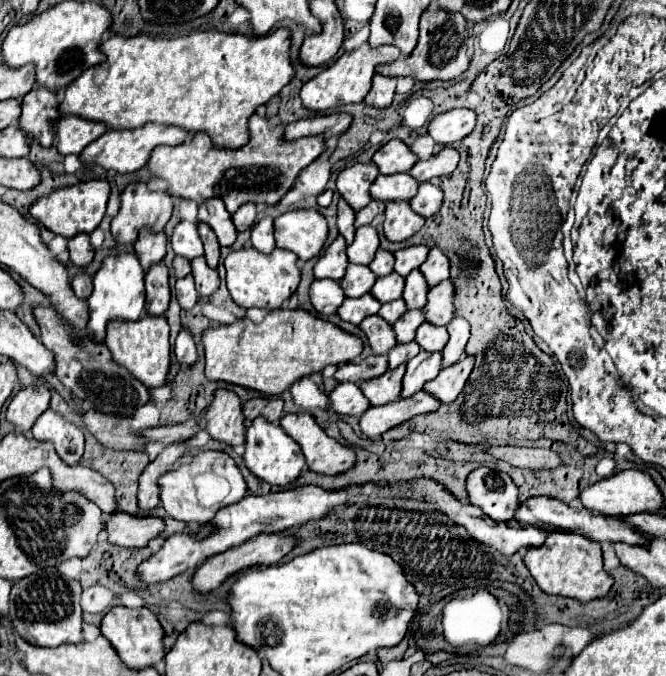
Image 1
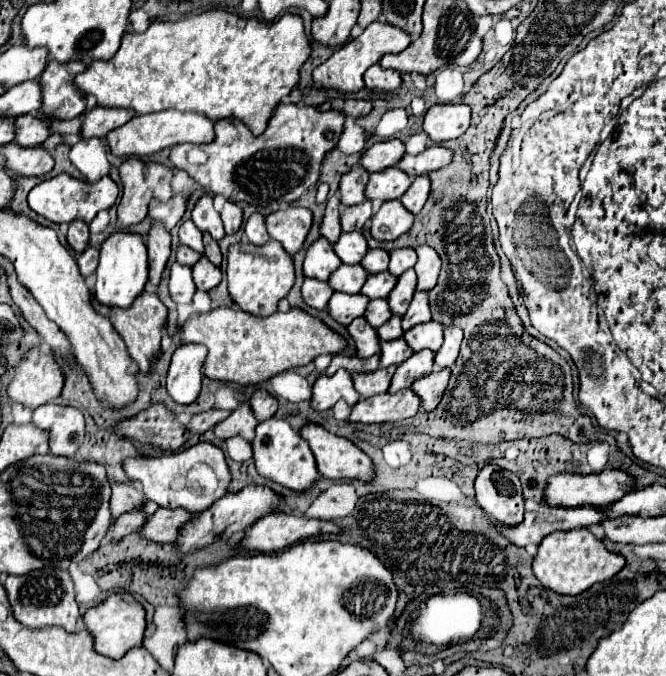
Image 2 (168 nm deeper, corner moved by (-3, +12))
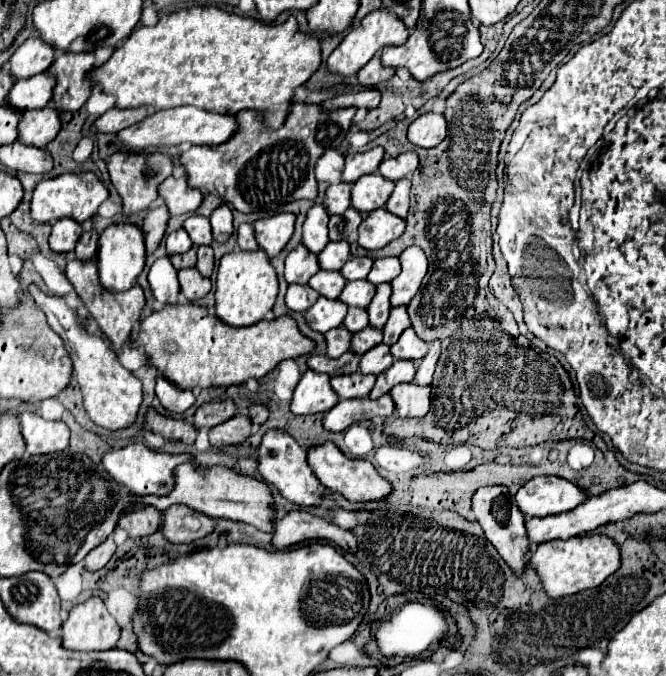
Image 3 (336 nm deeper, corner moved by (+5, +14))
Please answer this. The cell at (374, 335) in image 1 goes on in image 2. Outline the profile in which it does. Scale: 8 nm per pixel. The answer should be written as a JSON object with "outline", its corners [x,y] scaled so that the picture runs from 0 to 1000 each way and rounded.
{"outline":[[[541,467],[535,470],[526,482],[523,482],[523,494],[529,497],[532,509],[535,509],[535,527],[541,530],[553,530],[571,521],[571,503],[565,488]]]}

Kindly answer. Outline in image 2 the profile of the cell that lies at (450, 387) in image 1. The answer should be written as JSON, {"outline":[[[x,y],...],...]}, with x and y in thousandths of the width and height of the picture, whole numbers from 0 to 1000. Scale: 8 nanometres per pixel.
{"outline":[[[667,544],[667,547],[655,547],[655,550],[625,562],[616,571],[625,580],[625,586],[631,586],[637,609],[646,609],[661,598],[664,583],[667,583],[667,577],[673,571],[673,559],[676,559],[676,547]]]}

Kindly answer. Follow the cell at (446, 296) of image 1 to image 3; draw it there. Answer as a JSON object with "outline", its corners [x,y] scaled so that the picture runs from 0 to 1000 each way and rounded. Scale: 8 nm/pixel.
{"outline":[[[595,453],[586,462],[586,470],[577,482],[577,509],[589,512],[613,482],[616,482],[616,467],[613,467],[610,453]]]}

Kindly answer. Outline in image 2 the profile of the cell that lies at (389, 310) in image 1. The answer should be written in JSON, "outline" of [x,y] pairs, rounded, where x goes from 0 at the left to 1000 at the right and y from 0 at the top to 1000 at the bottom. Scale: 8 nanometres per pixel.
{"outline":[[[577,441],[571,444],[556,444],[553,447],[553,456],[547,462],[547,470],[553,473],[553,479],[559,479],[559,485],[568,485],[574,482],[583,470],[586,470],[586,459],[583,459],[583,447]]]}

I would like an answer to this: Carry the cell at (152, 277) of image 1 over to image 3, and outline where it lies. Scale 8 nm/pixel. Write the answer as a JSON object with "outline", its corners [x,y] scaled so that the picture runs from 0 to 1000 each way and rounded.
{"outline":[[[234,305],[228,308],[219,322],[216,322],[216,331],[213,331],[213,343],[216,343],[216,352],[219,352],[219,373],[228,376],[243,349],[246,349],[246,340],[249,340],[249,328],[252,328],[252,311],[246,311],[246,305]]]}

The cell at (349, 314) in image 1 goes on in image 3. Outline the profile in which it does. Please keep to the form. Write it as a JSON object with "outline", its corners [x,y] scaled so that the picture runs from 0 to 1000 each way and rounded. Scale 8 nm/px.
{"outline":[[[480,438],[477,447],[459,462],[459,473],[468,488],[477,488],[486,494],[517,476],[520,459],[523,453],[514,444],[495,444]]]}

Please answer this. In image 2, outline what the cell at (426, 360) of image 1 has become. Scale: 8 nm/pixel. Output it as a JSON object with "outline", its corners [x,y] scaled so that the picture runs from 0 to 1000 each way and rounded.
{"outline":[[[634,518],[634,521],[619,524],[610,536],[604,536],[595,544],[583,580],[598,580],[607,574],[616,574],[622,562],[646,553],[649,544],[652,544],[652,524],[646,518]]]}

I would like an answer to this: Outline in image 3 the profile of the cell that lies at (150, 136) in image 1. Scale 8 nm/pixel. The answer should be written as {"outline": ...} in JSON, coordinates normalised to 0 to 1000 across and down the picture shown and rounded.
{"outline":[[[270,157],[255,163],[237,163],[228,172],[219,172],[216,178],[180,192],[174,198],[177,210],[192,216],[195,222],[219,222],[219,219],[252,219],[264,213],[330,213],[339,210],[348,201],[348,192],[354,192],[351,172],[336,172],[324,166],[309,166],[294,157]]]}

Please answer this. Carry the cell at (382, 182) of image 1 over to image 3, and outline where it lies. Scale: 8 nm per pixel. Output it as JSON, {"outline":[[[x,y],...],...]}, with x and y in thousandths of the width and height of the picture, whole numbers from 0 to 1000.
{"outline":[[[571,254],[553,257],[529,272],[529,305],[538,314],[553,317],[565,308],[574,308],[583,299],[589,281],[592,281],[589,266],[571,260]]]}

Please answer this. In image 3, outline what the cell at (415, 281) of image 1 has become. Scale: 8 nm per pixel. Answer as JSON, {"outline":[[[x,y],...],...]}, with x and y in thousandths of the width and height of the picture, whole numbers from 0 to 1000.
{"outline":[[[580,417],[580,420],[571,420],[565,426],[565,438],[559,441],[556,453],[550,456],[553,459],[553,467],[556,467],[556,479],[565,482],[565,485],[574,485],[583,473],[583,464],[589,459],[589,450],[586,450],[586,438],[589,438],[589,423]]]}

